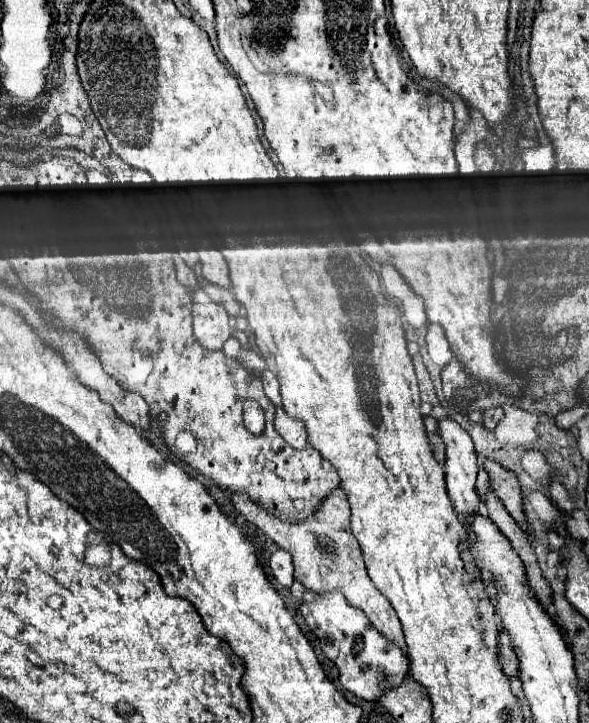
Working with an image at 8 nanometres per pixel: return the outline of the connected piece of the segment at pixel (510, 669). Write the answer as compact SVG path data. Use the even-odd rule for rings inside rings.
M499 646L499 662L501 662L503 672L505 672L507 676L517 676L517 668L519 668L519 664L517 664L517 658L511 656L511 650L509 650L509 648ZM503 652L509 652L509 656L505 656Z

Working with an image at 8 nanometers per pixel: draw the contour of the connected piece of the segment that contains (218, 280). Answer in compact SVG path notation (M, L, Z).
M203 248L199 250L199 258L201 258L201 276L217 286L229 288L231 280L229 280L229 270L225 264L225 258L221 256L219 250L215 248Z

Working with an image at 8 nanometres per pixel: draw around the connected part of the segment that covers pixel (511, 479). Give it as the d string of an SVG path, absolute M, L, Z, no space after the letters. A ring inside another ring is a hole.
M485 460L483 468L489 474L489 484L491 484L491 490L495 492L495 496L503 502L503 506L517 520L517 524L521 524L525 528L523 506L521 506L521 486L519 486L517 476L493 460Z

